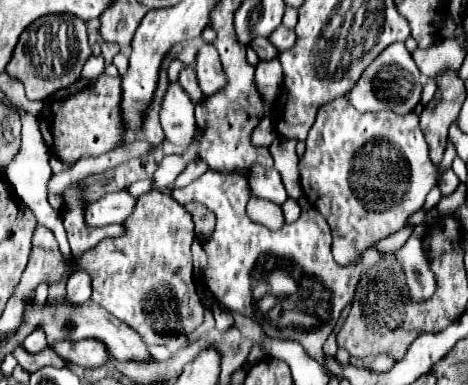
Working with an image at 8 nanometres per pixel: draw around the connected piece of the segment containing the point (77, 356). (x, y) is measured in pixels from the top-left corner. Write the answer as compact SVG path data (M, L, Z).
M83 339L83 341L77 341L77 343L73 343L73 341L53 343L53 351L61 359L77 363L85 369L93 369L93 367L99 367L99 365L107 363L105 345L97 339Z

